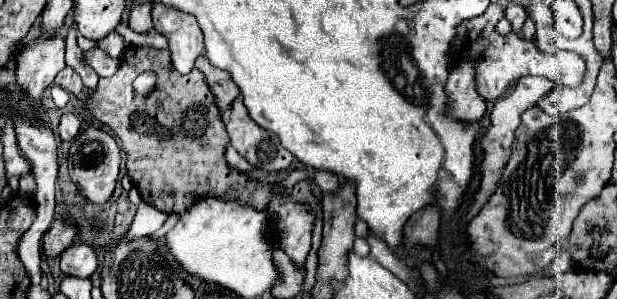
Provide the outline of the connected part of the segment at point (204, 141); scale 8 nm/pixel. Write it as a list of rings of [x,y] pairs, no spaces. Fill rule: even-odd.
[[[129,45],[123,53],[119,71],[109,79],[99,79],[99,89],[91,93],[89,111],[109,125],[123,143],[127,155],[127,171],[145,203],[163,213],[185,213],[201,197],[227,197],[247,203],[257,211],[265,211],[273,189],[251,181],[245,173],[225,163],[225,147],[229,143],[225,125],[219,117],[213,93],[209,91],[201,71],[189,75],[171,71],[169,51],[153,47]],[[155,71],[159,87],[149,97],[133,93],[133,79],[139,73]]]

